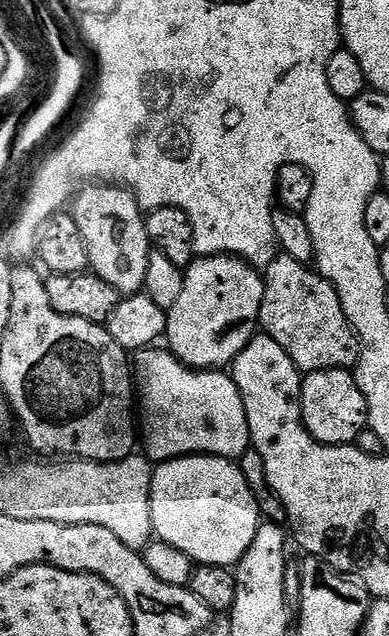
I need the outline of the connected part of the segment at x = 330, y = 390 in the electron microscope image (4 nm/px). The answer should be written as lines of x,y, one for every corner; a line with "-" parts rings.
343,367
307,372
300,385
300,404
304,427
319,443
346,447
355,444
368,427
366,397
362,397
362,389
358,389
355,374

